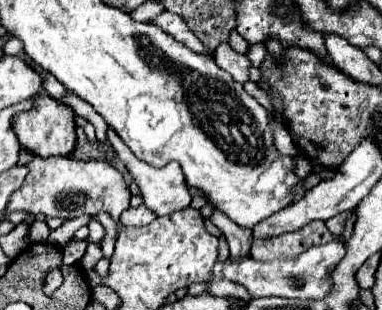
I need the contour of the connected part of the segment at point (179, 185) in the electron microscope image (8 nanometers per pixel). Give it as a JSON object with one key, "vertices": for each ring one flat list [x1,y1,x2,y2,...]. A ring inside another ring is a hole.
{"vertices":[[108,129,108,141,110,141,110,145,116,149,118,157,126,163,126,167,128,167,128,171,132,173,132,177,136,179,136,183,140,185,140,191,142,191,142,197,144,197,144,205,146,205,150,211,154,211,158,217,164,217,164,215,170,215,170,213,174,213,174,211,186,209,186,207,190,205,192,195,190,195,190,191,188,191,186,177,184,177,184,173,182,173,182,169,180,169,178,163,168,163,166,167,156,169,156,167,140,161,138,157,134,157,134,153,130,153,130,147,128,147,112,129]]}

